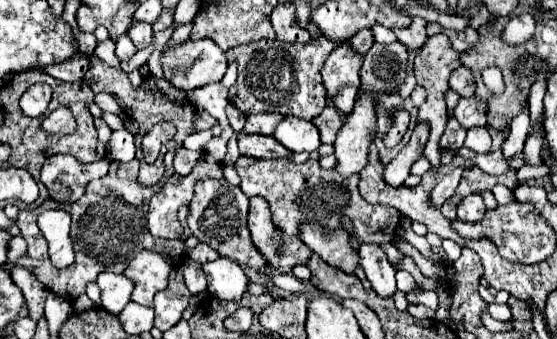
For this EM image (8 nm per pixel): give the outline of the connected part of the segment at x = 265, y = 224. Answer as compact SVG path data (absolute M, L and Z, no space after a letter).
M262 197L250 199L248 229L254 247L264 255L266 263L282 273L290 273L296 265L306 265L312 257L312 251L300 239L290 241L276 231L270 219L268 203Z

